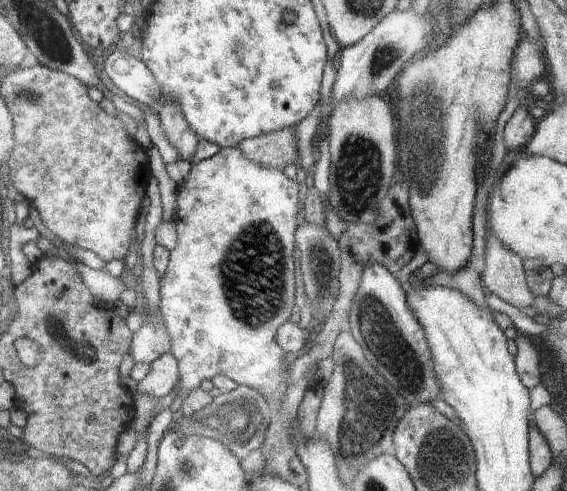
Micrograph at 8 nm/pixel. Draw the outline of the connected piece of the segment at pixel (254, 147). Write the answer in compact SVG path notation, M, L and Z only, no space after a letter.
M285 128L264 136L241 140L237 147L250 160L256 164L264 164L266 168L283 171L288 164L299 162L296 128Z

